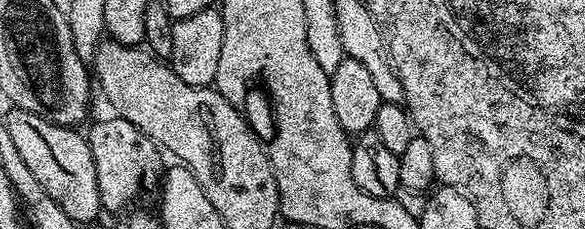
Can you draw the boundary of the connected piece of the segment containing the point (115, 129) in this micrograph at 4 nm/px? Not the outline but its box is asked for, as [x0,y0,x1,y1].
[85,117,161,213]

